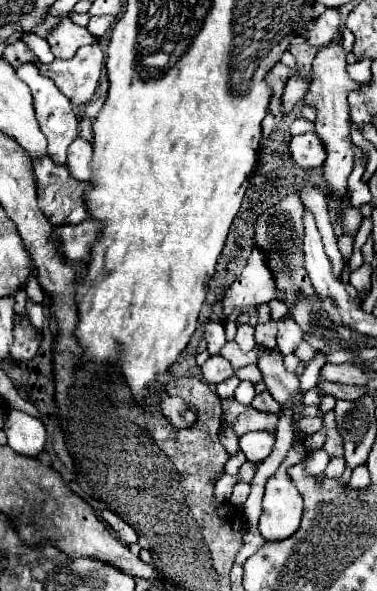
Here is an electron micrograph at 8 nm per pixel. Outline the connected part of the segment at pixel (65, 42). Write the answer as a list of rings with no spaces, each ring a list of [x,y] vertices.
[[[59,16],[60,22],[47,37],[51,51],[57,59],[69,59],[83,45],[93,45],[97,39],[87,31],[86,27],[74,24],[66,16]]]

